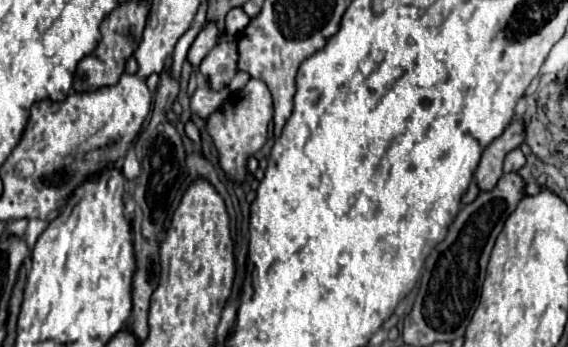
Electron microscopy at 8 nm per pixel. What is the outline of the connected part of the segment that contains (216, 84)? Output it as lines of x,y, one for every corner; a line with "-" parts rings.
223,35
217,45
209,51
209,55
199,65
199,71
209,77
209,83
215,91
229,85
229,81
237,73
239,53
237,53
237,39
235,35

